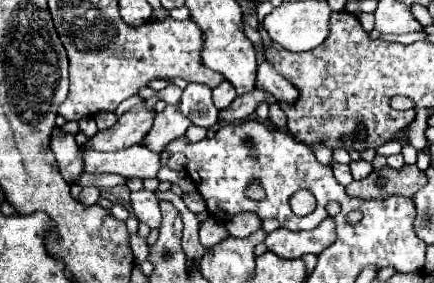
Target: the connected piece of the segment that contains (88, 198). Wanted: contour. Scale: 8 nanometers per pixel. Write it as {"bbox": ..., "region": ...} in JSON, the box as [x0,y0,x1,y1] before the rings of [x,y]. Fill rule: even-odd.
{"bbox":[78,188,100,206],"region":[[[82,188],[82,192],[80,192],[80,198],[78,198],[78,200],[80,200],[84,206],[94,206],[98,198],[100,198],[98,188]]]}

